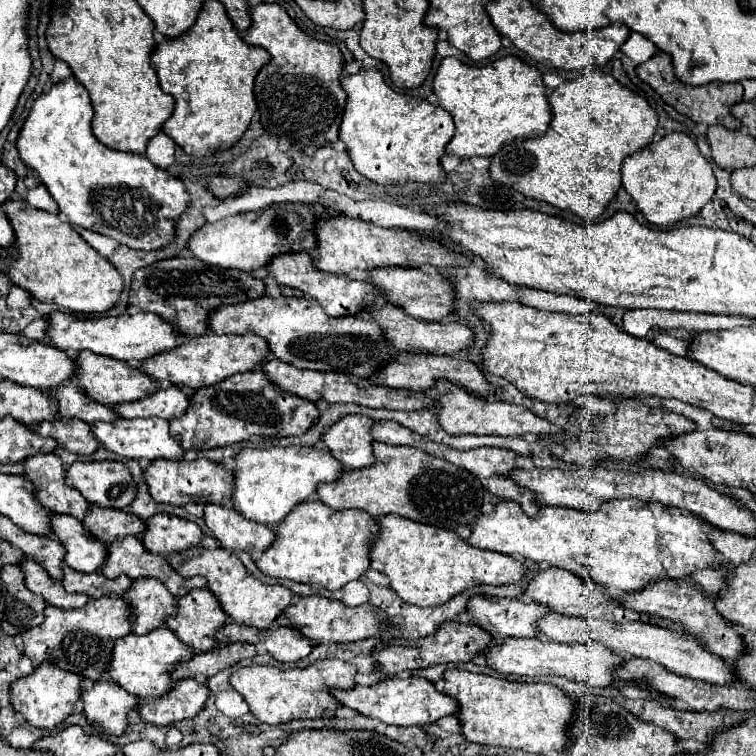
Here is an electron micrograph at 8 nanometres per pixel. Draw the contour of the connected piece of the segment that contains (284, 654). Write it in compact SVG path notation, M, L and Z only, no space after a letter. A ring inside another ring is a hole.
M273 628L269 630L269 638L263 640L263 646L279 662L297 662L311 652L315 642L295 628Z

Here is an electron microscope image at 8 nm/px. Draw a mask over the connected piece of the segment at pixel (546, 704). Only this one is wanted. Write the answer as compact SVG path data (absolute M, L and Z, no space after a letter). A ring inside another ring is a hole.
M447 670L443 674L443 692L459 702L461 734L475 744L503 746L523 752L559 752L567 744L565 726L571 720L573 700L561 690L543 682L517 682L473 674L465 670Z

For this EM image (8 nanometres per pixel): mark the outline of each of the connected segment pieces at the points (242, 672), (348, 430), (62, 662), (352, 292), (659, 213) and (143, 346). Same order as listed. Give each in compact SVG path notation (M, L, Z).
M337 658L317 660L307 668L277 668L277 666L241 666L229 682L249 704L249 712L265 724L281 724L293 718L319 718L335 716L337 702L327 690L355 686L355 668Z
M357 414L343 416L321 434L321 442L347 470L371 466L373 464L371 450L373 438L369 434L371 424L373 420L367 416Z
M117 596L91 598L83 608L61 610L55 606L45 606L45 622L33 626L21 634L23 652L31 658L33 666L39 666L43 660L51 660L63 670L75 672L89 680L99 680L111 658L115 638L127 636L131 632L131 610Z
M289 252L289 254L279 254L275 256L267 266L269 276L281 284L281 286L289 286L293 290L299 290L305 298L315 300L317 304L321 304L321 308L329 314L329 316L347 316L347 314L355 314L355 310L359 310L359 306L367 306L371 304L373 296L379 294L377 288L373 288L369 282L361 282L361 280L351 280L347 276L335 276L335 274L327 274L321 272L313 266L311 258L307 252Z
M671 132L659 142L641 148L623 162L623 188L635 200L647 222L669 226L683 218L695 216L715 194L715 174L711 164L701 156L695 140L687 132Z
M51 312L47 318L47 340L51 346L59 350L67 350L69 354L75 354L79 350L91 350L101 356L109 356L115 360L137 360L143 362L157 352L165 352L175 348L175 330L161 322L157 314L147 314L147 312L135 312L135 314L121 314L121 316L73 316L65 312Z

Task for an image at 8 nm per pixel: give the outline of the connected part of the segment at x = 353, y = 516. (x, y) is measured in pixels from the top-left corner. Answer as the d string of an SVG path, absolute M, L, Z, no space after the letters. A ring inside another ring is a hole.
M319 500L301 502L277 524L275 542L255 560L255 564L271 578L339 590L343 584L359 580L369 568L369 538L375 532L375 518L363 510L333 510Z

